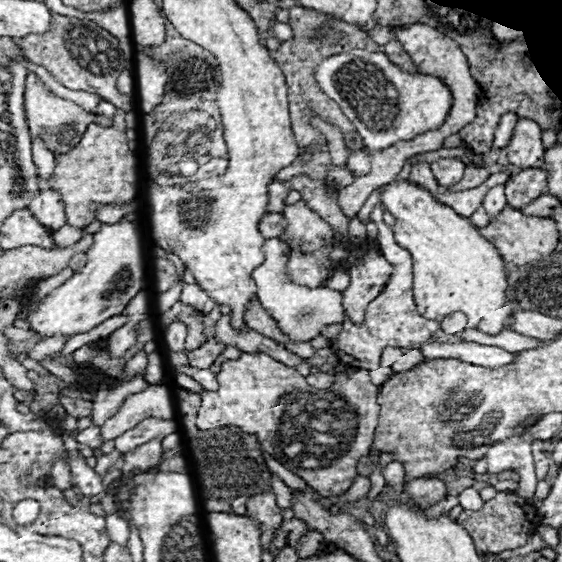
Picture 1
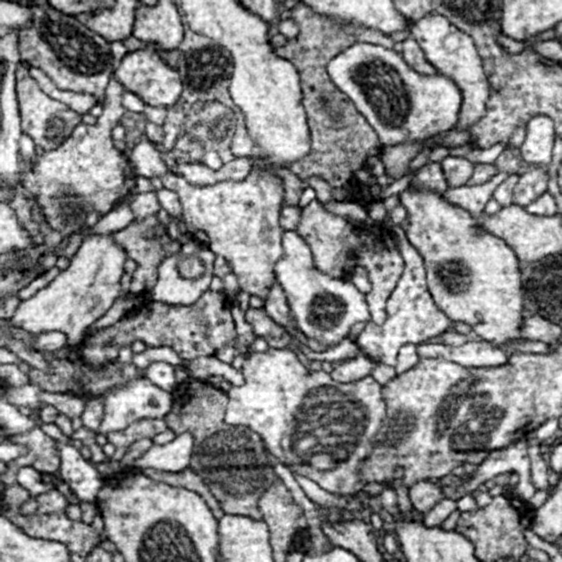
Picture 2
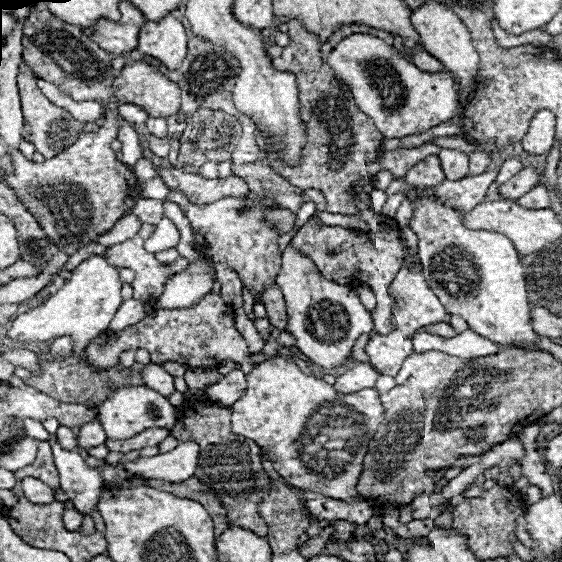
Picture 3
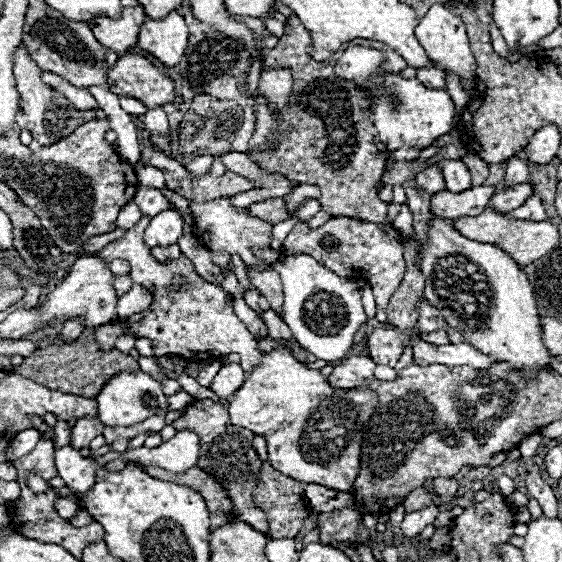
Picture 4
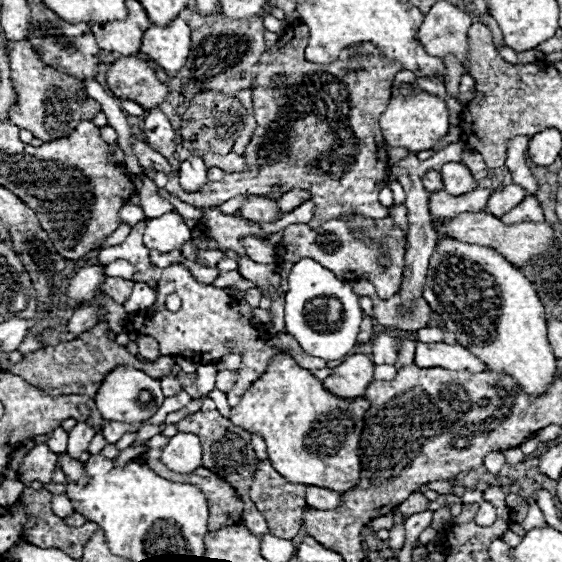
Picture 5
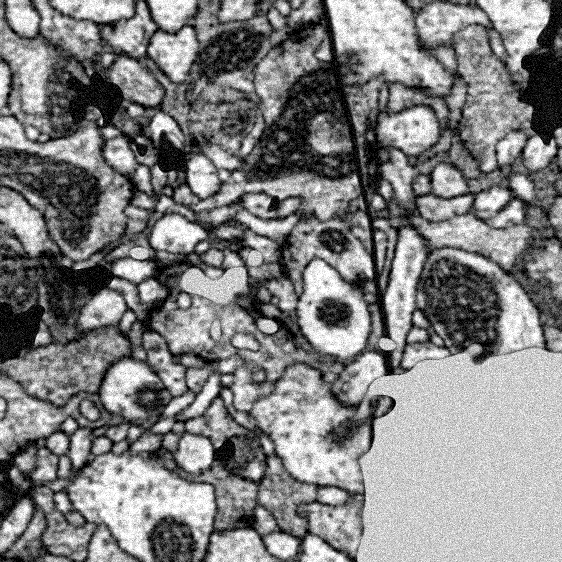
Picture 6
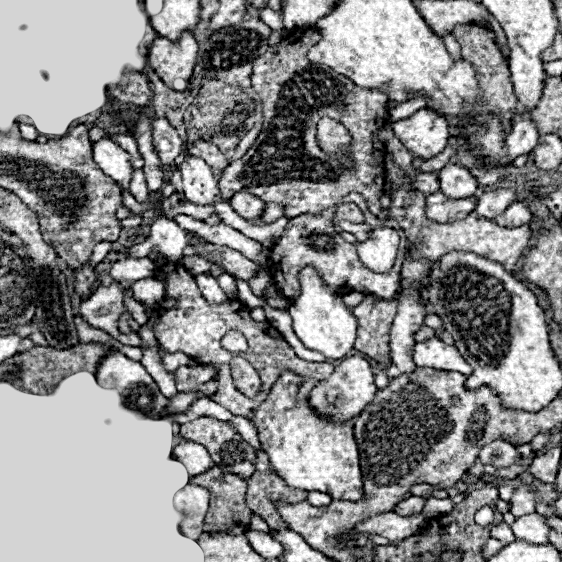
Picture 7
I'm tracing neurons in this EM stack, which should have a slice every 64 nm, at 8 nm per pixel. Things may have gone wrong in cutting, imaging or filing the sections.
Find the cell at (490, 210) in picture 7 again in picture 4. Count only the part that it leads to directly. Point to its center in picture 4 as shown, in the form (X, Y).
(508, 200)

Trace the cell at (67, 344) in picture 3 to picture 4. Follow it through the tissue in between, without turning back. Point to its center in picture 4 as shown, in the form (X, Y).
(72, 329)

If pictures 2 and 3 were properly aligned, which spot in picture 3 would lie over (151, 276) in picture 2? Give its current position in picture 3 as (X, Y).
(153, 286)

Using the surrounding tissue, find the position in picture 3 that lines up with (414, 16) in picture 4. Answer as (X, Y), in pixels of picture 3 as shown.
(412, 6)

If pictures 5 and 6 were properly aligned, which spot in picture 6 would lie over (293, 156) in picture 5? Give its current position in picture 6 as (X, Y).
(300, 155)

